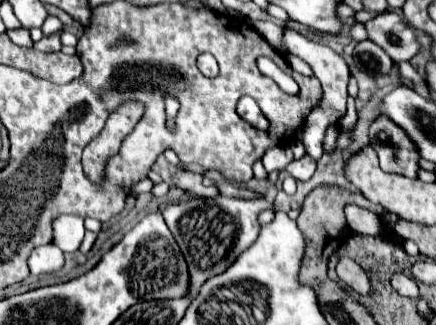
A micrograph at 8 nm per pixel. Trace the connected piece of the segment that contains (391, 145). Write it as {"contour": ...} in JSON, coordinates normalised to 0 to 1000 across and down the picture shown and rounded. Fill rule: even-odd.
{"contour":[[[869,360],[846,391],[846,440],[865,465],[869,508],[888,532],[956,545],[961,471],[924,397],[888,360]]]}

